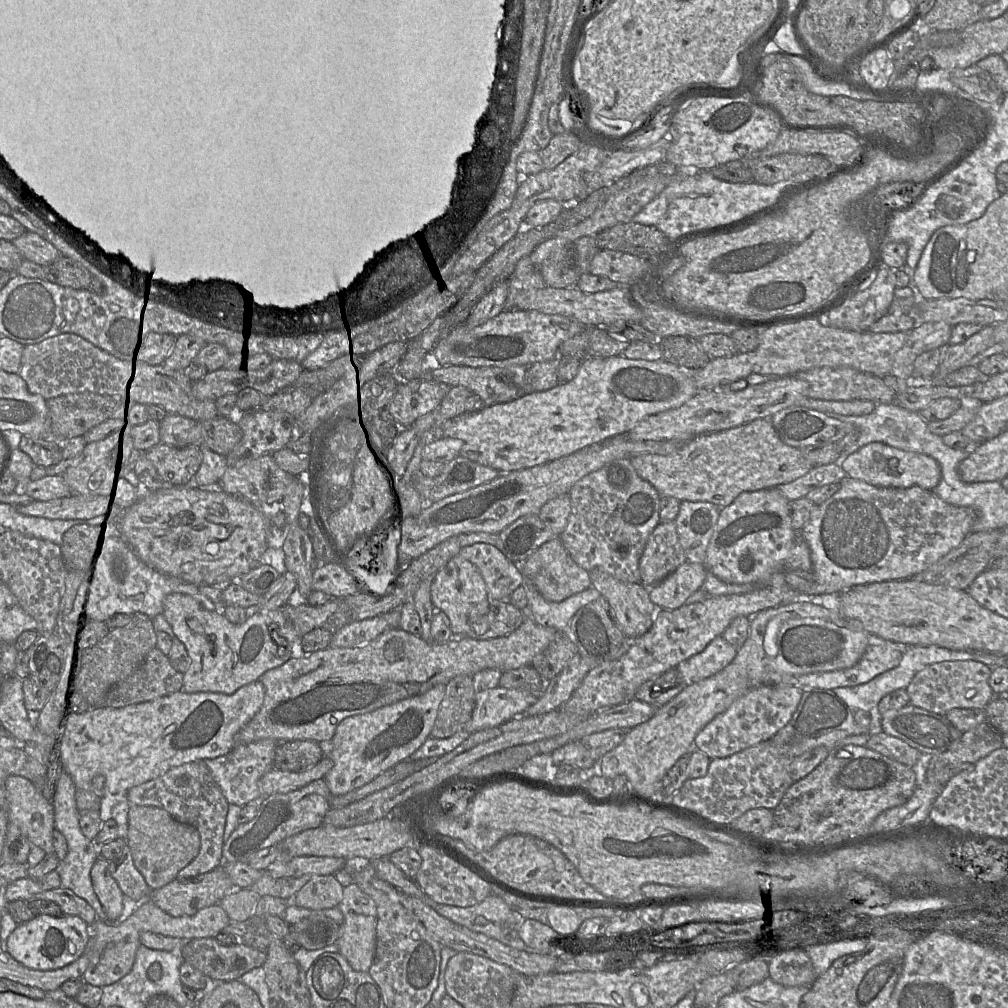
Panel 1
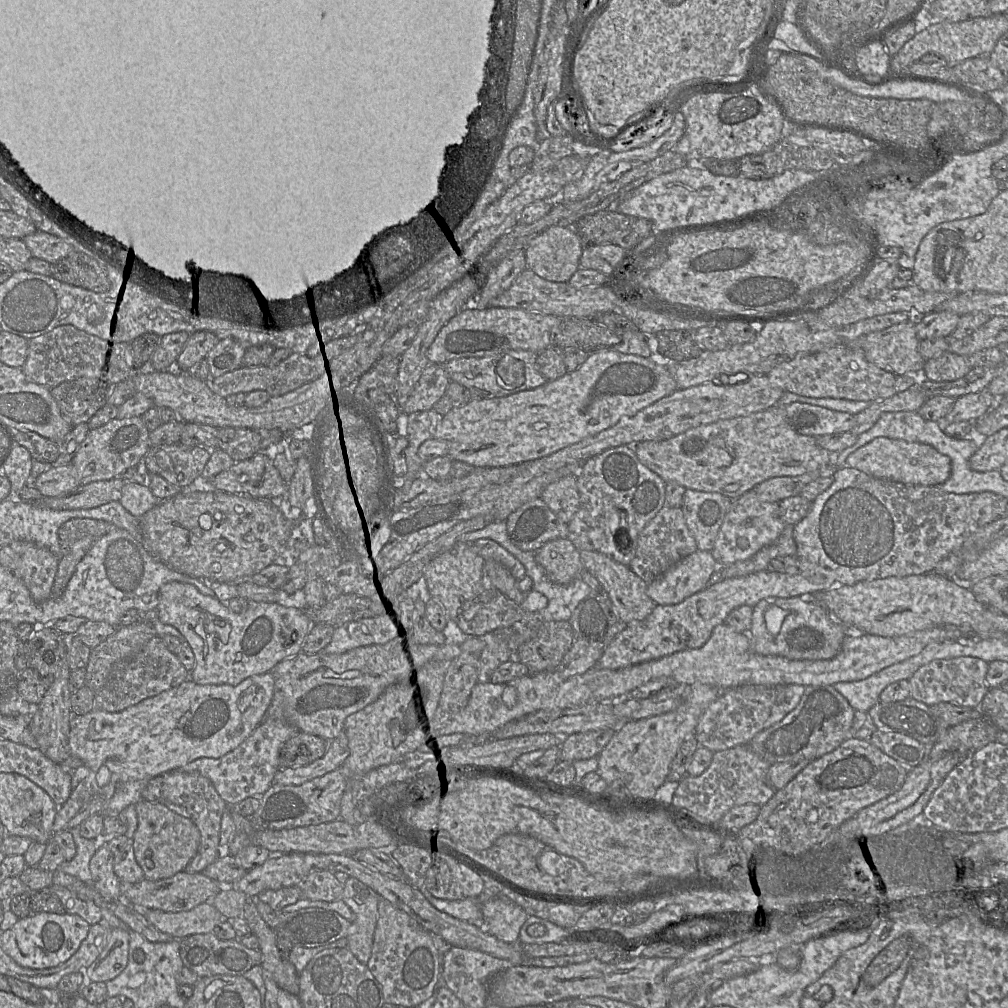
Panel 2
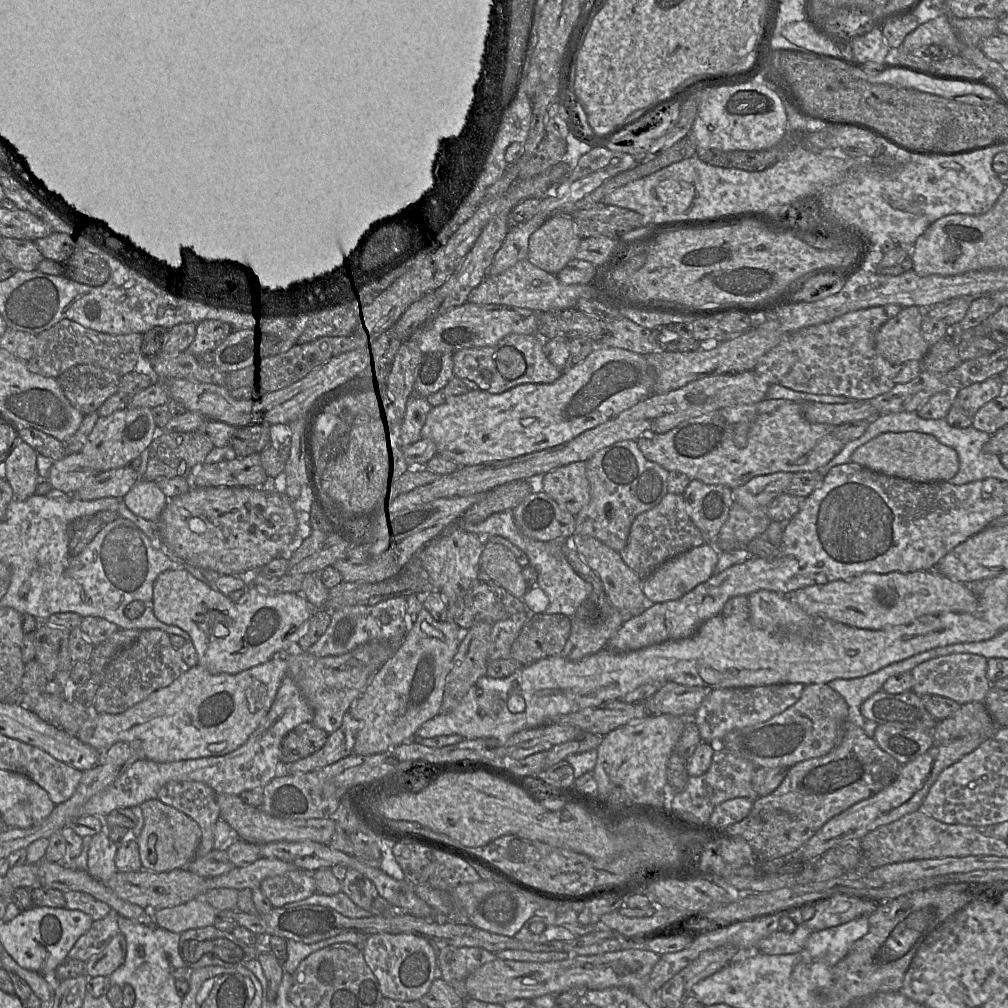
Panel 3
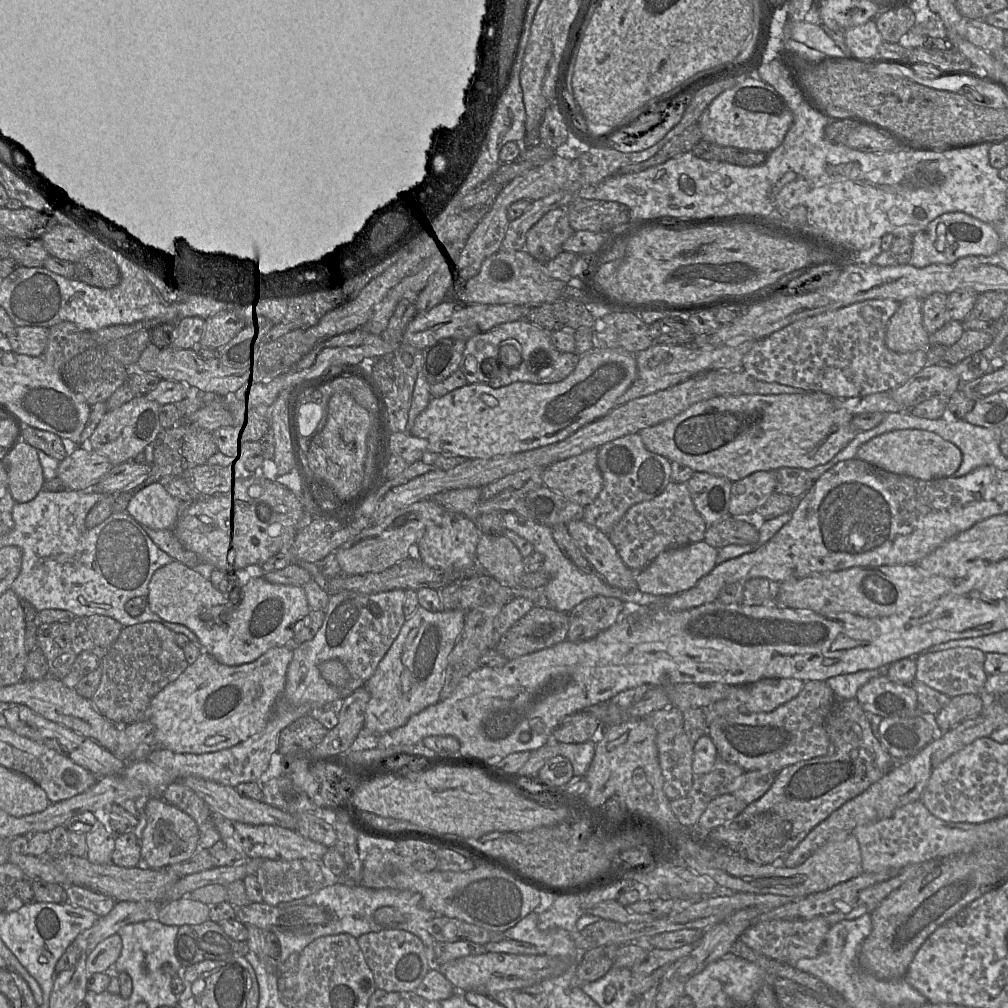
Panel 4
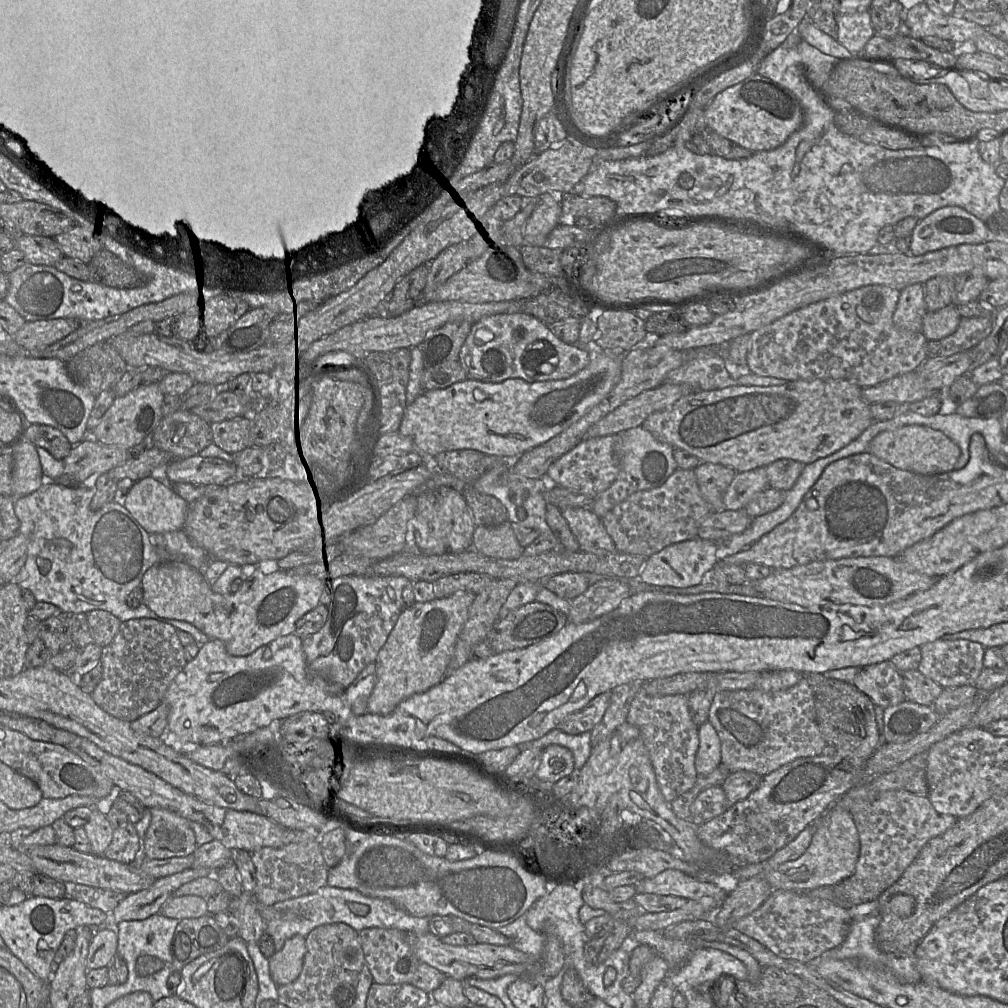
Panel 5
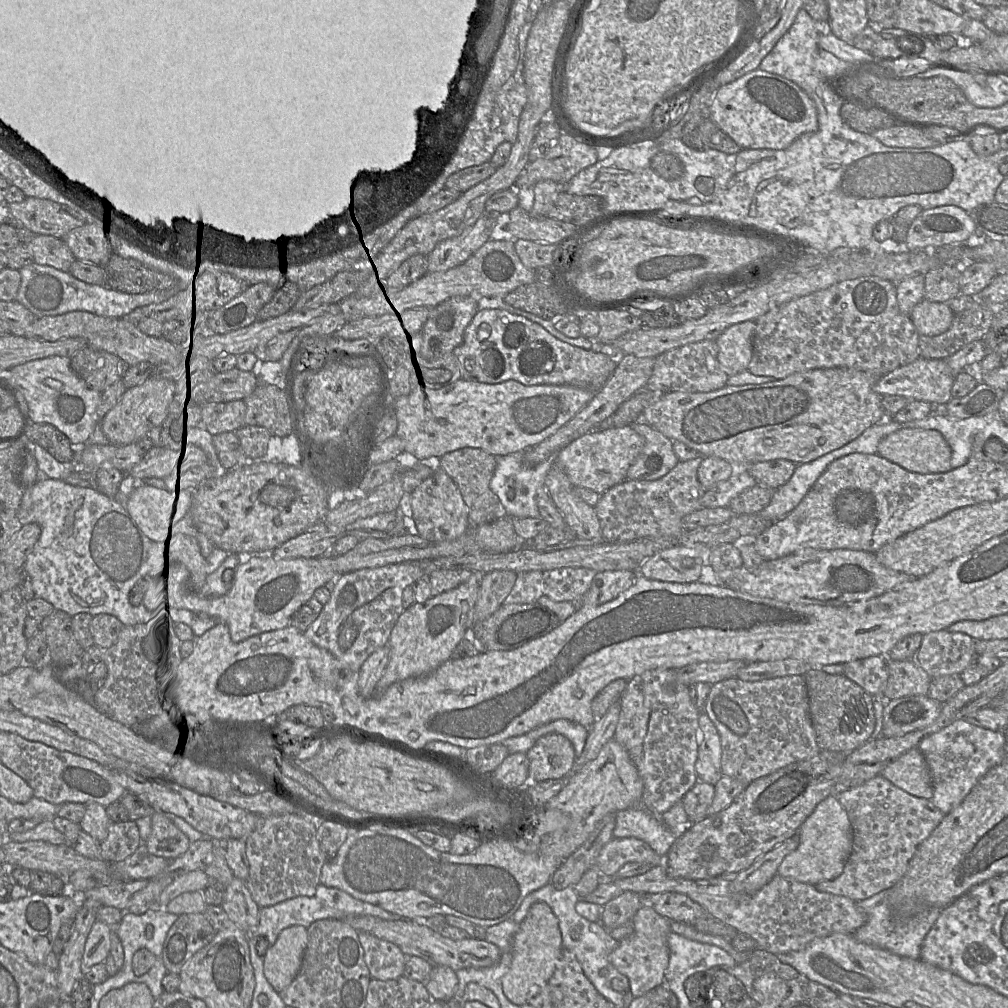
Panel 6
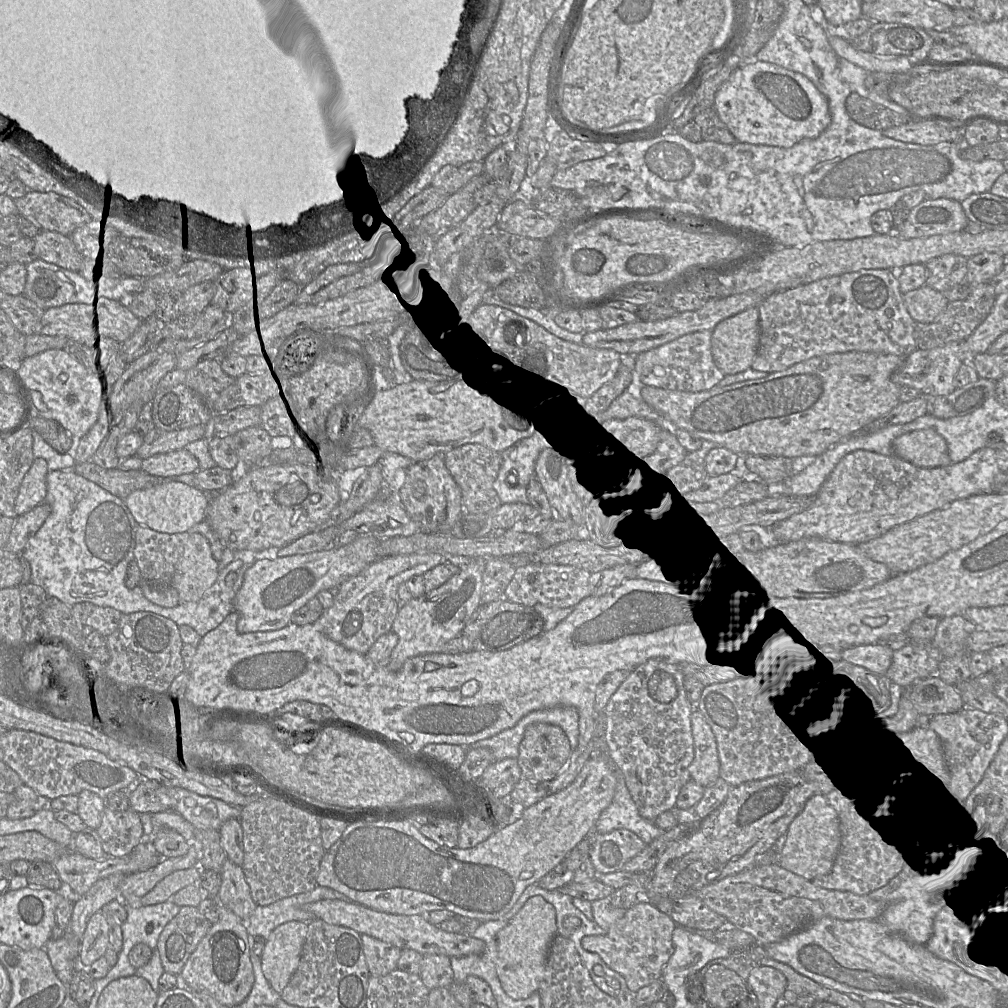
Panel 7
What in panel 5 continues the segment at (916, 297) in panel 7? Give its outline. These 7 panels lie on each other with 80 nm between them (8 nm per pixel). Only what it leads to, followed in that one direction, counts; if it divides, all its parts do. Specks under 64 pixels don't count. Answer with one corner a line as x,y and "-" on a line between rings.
953,304
934,312
927,311
923,318
922,333
928,341
943,339
957,330
960,318

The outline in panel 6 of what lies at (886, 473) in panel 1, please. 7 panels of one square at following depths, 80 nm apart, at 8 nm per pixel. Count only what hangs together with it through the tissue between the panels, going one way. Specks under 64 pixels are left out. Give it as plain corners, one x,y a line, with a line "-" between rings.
905,428
895,431
879,442
877,453
911,472
930,474
952,469
951,448
942,434
934,429

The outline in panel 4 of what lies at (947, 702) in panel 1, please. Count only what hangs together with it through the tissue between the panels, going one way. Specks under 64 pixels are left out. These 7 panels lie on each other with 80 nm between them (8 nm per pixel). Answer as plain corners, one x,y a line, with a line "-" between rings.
956,647
938,652
920,653
917,656
915,680
949,696
983,694
988,675
984,670
985,653
976,648

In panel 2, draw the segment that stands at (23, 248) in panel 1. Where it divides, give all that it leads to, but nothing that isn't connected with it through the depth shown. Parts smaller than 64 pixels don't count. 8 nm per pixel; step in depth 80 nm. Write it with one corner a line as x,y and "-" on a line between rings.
41,231
24,237
23,241
33,258
39,258
51,264
58,263
74,251
72,245
65,240

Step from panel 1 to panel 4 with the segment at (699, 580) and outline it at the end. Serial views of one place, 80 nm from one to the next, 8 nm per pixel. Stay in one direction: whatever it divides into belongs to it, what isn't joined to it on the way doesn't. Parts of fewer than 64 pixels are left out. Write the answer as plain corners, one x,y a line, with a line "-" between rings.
700,541
660,553
645,569
636,573
637,589
656,596
672,596
693,588
717,565
717,548

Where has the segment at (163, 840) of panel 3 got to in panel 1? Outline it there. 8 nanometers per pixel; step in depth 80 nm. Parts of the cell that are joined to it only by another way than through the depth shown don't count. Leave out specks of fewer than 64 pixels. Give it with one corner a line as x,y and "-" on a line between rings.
131,806
126,842
135,867
151,890
175,880
178,873
197,857
201,847
201,838
196,828
177,821
161,808
150,806

